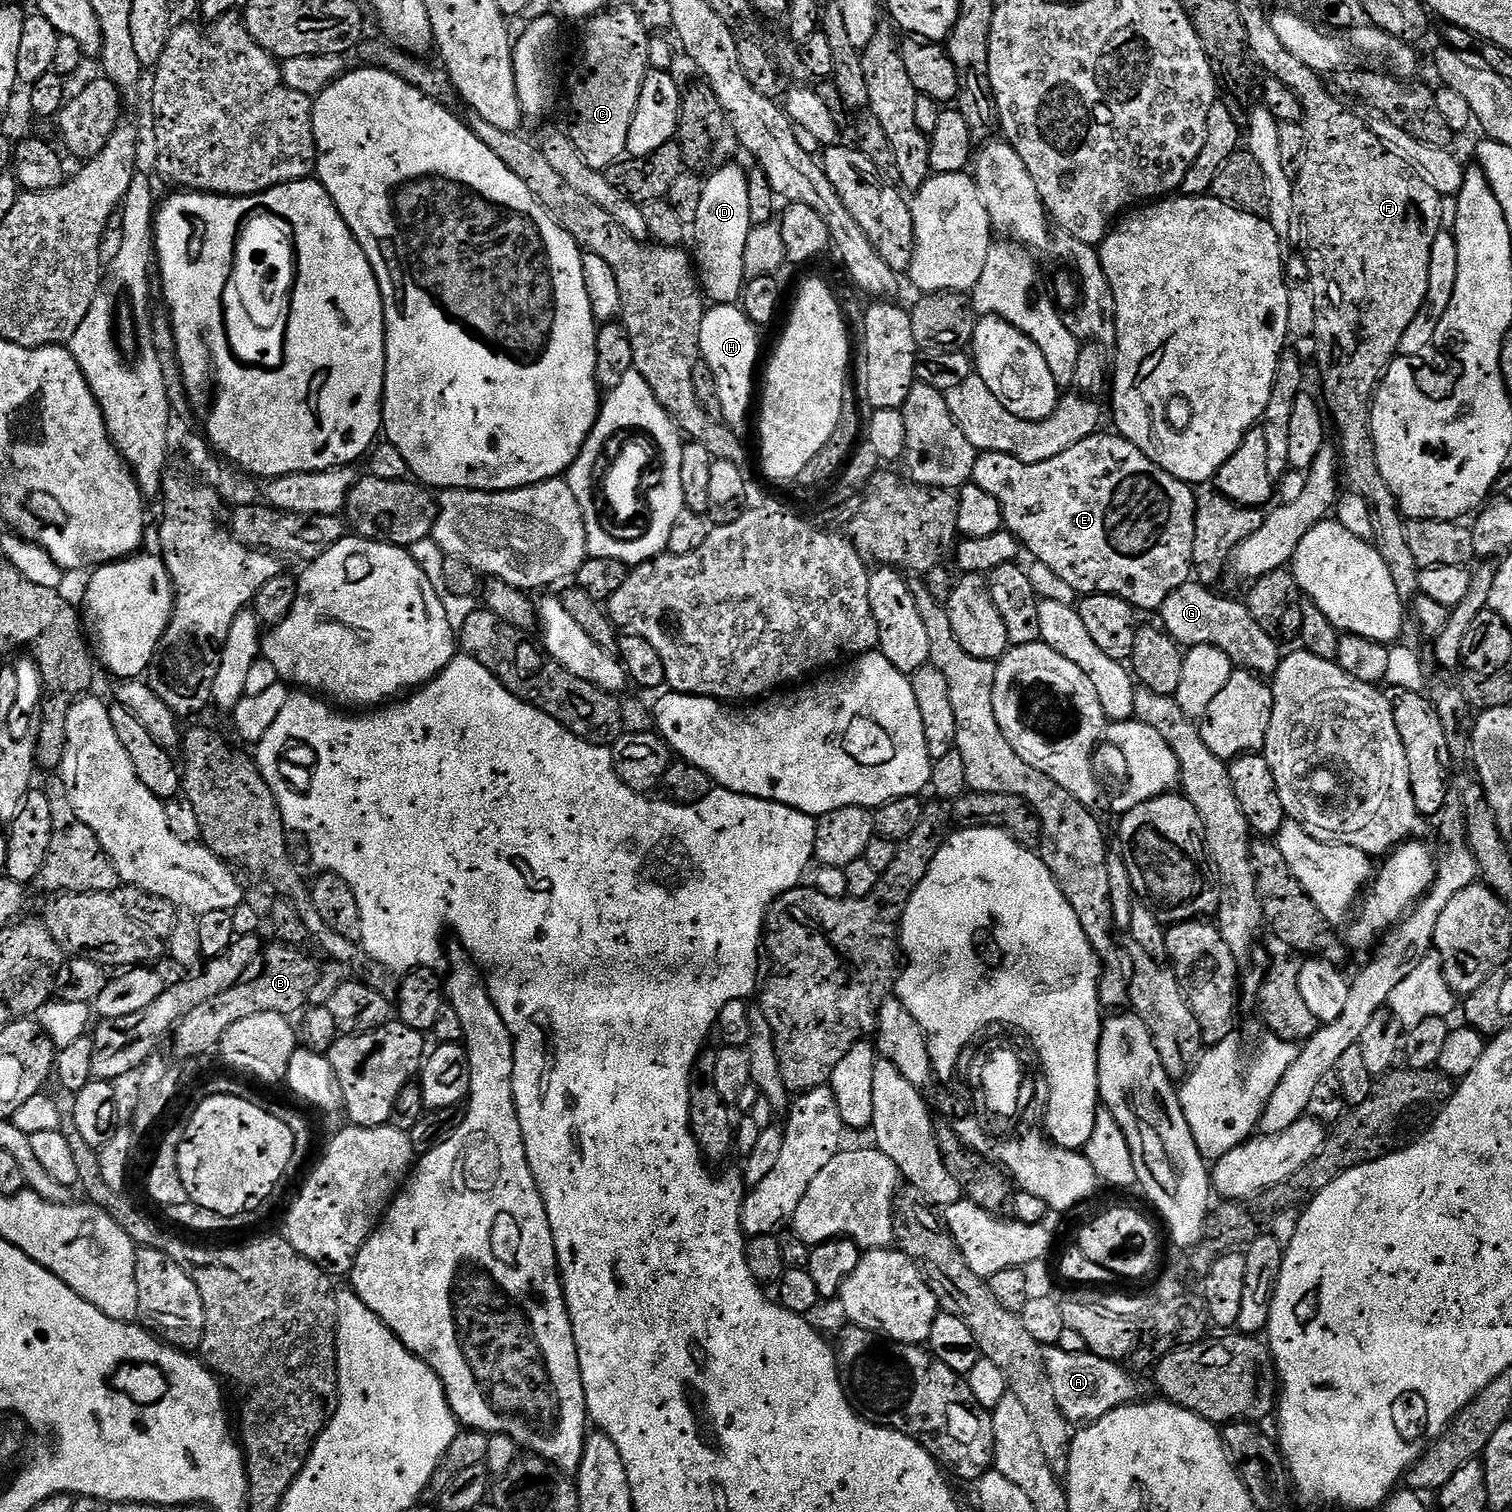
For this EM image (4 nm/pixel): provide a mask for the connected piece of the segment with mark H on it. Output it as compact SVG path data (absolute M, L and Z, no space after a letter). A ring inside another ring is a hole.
M718 304L712 307L709 307L705 311L704 317L702 318L702 334L700 335L700 355L702 357L703 363L706 363L710 366L710 370L714 374L714 378L718 382L718 402L720 403L720 416L722 417L724 423L730 424L733 426L740 426L740 423L748 416L748 411L753 411L754 408L754 396L752 400L752 379L756 376L756 359L760 356L760 340L756 337L756 332L758 332L757 325L753 324L749 320L748 315L743 310L743 307L737 306L736 304Z

